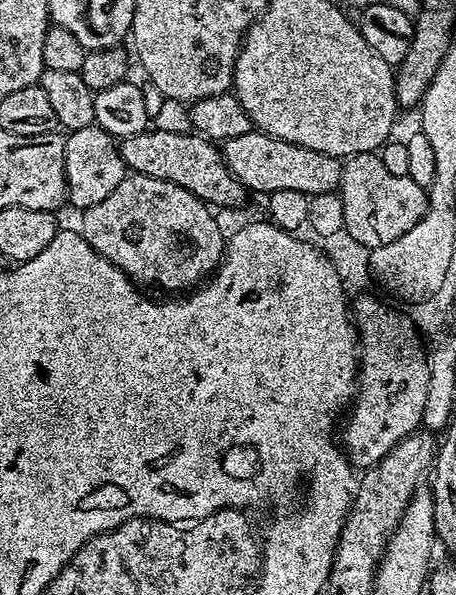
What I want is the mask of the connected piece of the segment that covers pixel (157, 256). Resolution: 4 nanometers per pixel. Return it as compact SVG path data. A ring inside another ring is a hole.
M129 174L98 206L83 212L80 232L84 240L100 255L122 268L133 283L141 288L157 287L160 293L187 293L220 266L226 250L226 235L216 224L213 208L194 193L178 184L145 175Z

